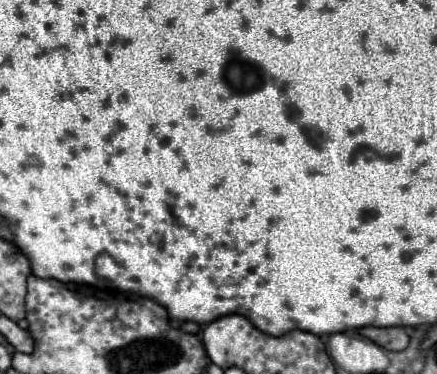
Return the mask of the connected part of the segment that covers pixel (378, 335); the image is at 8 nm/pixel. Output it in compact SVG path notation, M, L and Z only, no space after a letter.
M363 327L359 333L373 343L381 345L387 351L401 351L409 345L409 337L401 327L389 327L389 329L379 329L379 327Z

